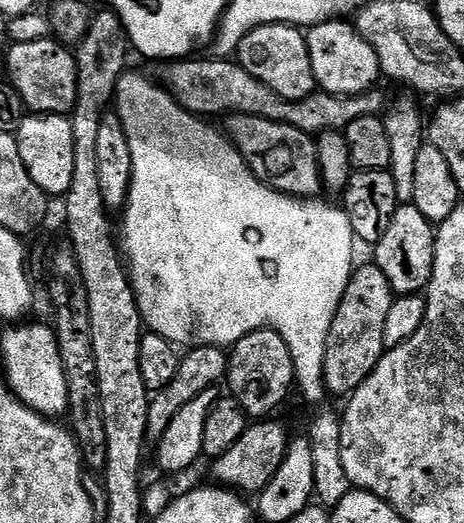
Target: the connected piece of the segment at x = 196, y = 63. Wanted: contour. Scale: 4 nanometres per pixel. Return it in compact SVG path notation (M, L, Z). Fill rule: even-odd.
M192 56L187 60L169 61L165 65L168 67L164 70L164 78L162 77L162 85L168 91L171 98L182 109L189 110L197 116L209 116L208 114L221 114L221 116L249 114L250 116L262 116L266 120L290 124L302 132L319 136L329 132L342 132L350 124L354 124L354 120L358 120L362 116L370 116L371 114L380 116L386 110L386 102L384 106L384 94L380 91L380 88L373 88L366 94L325 94L317 92L297 102L291 102L282 96L278 96L278 92L266 88L266 84L262 84L262 80L254 80L254 76L250 76L250 72L246 72L240 67L239 61L217 58L215 56L209 56L209 58L200 57Z

